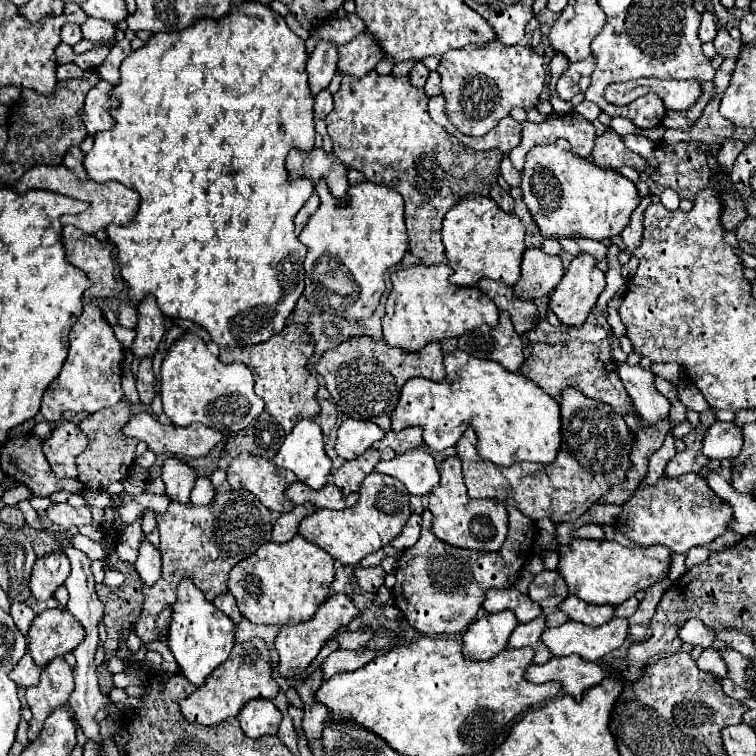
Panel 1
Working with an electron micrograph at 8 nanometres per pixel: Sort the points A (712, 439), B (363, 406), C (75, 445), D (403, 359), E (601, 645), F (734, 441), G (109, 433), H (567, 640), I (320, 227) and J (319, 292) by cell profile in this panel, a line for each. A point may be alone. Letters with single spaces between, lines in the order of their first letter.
A F
B D
C
E H
G
I J

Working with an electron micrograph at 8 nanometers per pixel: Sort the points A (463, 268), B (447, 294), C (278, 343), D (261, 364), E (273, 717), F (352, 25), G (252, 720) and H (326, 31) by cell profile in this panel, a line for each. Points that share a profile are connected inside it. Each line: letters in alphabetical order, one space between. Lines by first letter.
A
B
C D
E G
F H

